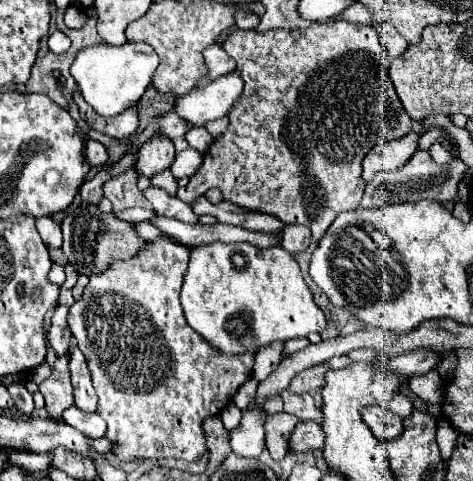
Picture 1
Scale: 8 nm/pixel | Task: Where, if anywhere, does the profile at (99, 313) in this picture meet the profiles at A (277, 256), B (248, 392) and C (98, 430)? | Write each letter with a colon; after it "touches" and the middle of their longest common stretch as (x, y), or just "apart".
A: touches (192, 327)
B: touches (239, 388)
C: touches (104, 420)

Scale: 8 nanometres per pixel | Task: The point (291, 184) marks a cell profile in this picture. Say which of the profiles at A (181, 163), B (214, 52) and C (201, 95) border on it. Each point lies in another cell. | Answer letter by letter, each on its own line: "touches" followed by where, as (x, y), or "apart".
A: touches (199, 166)
B: touches (229, 55)
C: touches (241, 92)

